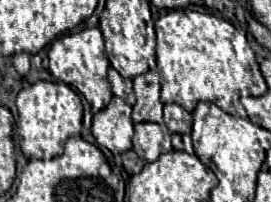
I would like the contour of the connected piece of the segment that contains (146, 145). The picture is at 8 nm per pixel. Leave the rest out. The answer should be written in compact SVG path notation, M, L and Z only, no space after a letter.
M144 122L134 125L133 151L147 163L152 163L164 153L174 150L172 136L158 123Z

